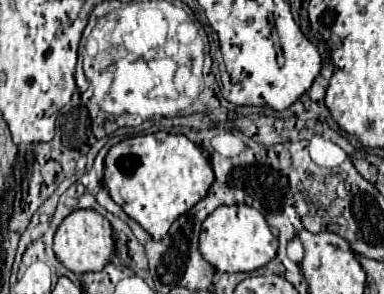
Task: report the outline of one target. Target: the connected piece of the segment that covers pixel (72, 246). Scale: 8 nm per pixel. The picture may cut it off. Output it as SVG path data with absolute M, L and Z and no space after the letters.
M78 209L72 211L58 227L54 235L54 253L56 257L74 273L96 273L110 261L114 251L114 237L110 221L94 209Z

